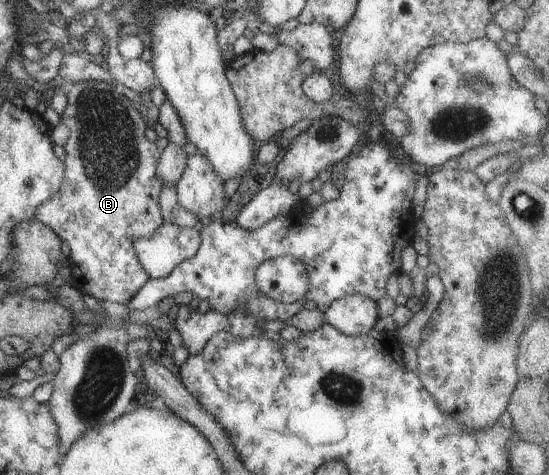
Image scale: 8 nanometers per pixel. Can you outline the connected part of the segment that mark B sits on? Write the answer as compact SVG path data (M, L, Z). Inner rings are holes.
M82 81L77 82L70 87L70 91L67 96L67 105L64 112L61 114L61 122L64 123L70 130L70 136L64 150L66 153L65 160L63 161L65 166L63 183L60 185L59 191L56 192L50 200L43 202L39 207L35 208L34 219L40 221L42 224L49 226L61 240L66 240L70 247L70 255L68 257L68 265L71 268L71 283L72 291L80 292L81 294L88 294L88 296L95 297L99 302L126 305L127 302L146 284L146 281L150 278L147 276L147 272L142 268L135 250L133 249L133 243L144 238L150 238L153 232L162 224L163 216L159 205L159 194L163 187L161 178L157 175L157 162L159 159L160 151L156 147L156 144L147 139L145 130L148 127L148 122L143 119L141 112L133 105L132 101L128 97L124 96L121 92L118 92L112 88L110 83L101 83L96 81Z

